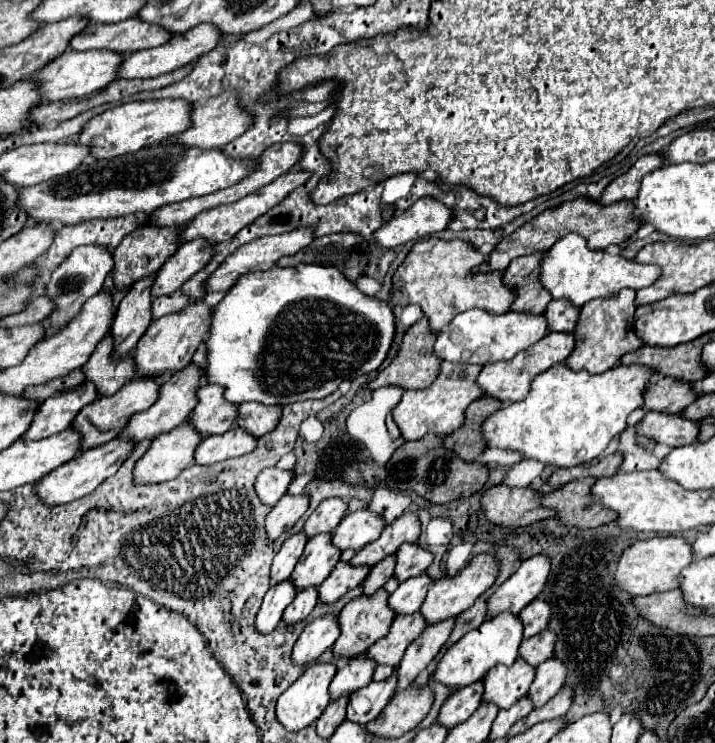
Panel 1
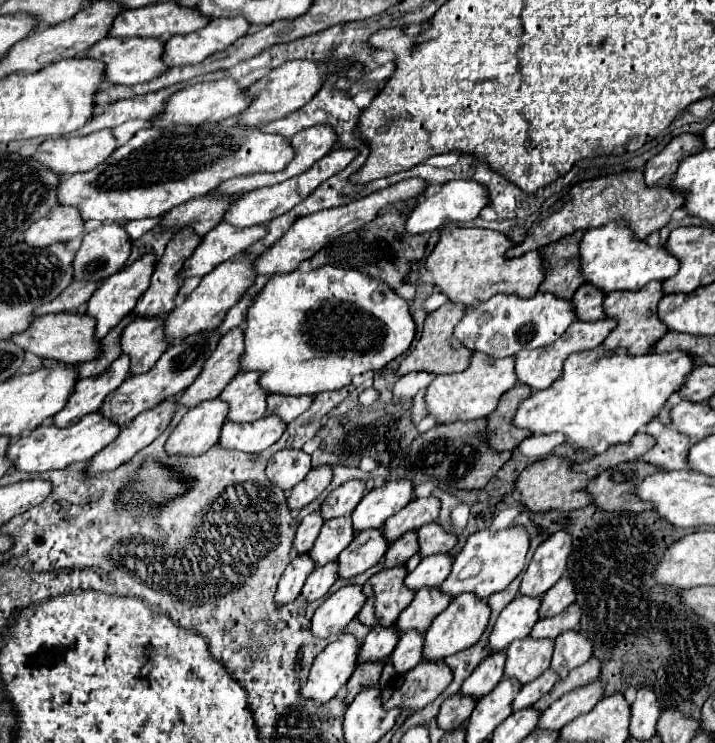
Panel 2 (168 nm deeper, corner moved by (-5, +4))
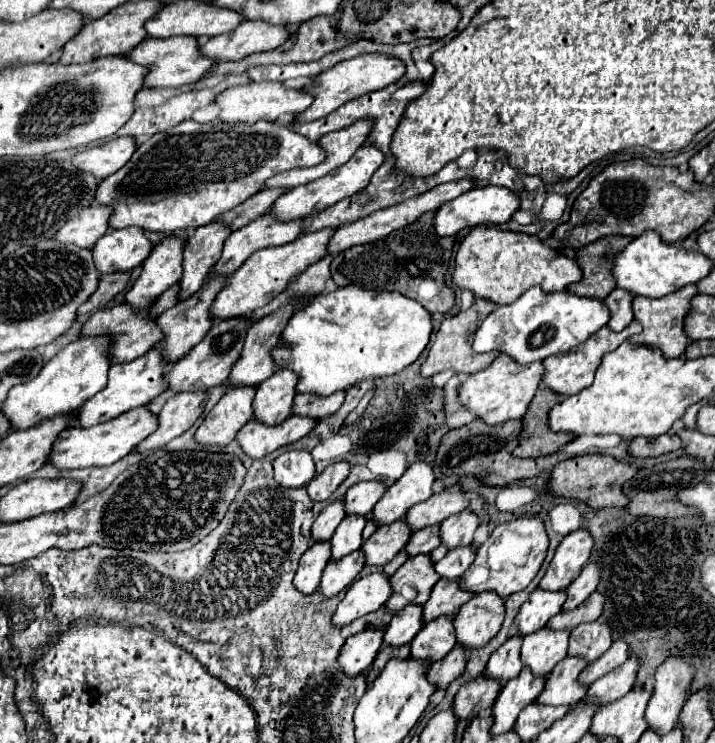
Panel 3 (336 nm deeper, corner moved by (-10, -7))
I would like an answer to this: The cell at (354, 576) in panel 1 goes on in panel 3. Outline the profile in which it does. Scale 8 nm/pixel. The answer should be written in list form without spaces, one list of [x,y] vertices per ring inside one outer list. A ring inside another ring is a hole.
[[[404,519],[378,527],[372,533],[372,537],[360,547],[360,551],[364,553],[364,565],[366,567],[384,567],[404,549],[408,539],[410,539],[410,531],[404,525]]]

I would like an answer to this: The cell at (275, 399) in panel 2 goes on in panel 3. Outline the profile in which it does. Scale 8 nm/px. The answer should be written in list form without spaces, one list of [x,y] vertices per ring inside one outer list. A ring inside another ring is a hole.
[[[338,391],[336,395],[328,395],[324,399],[316,397],[316,395],[296,395],[294,405],[292,405],[292,415],[312,417],[312,419],[320,421],[320,419],[336,413],[342,403],[344,403],[344,391]]]

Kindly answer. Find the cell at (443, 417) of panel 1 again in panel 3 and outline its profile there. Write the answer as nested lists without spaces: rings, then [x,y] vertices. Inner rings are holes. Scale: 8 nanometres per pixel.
[[[498,355],[490,367],[470,375],[458,389],[458,403],[472,411],[476,419],[488,423],[488,425],[498,425],[508,419],[520,419],[526,413],[526,407],[530,399],[534,397],[538,385],[540,385],[540,375],[542,375],[542,363],[528,363],[528,365],[518,365],[506,355]]]

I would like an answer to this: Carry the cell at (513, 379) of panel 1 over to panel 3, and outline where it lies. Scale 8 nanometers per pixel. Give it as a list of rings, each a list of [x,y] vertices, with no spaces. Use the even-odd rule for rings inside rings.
[[[632,321],[632,323],[630,323],[624,331],[620,331],[620,333],[614,333],[612,329],[602,327],[602,329],[596,331],[596,335],[592,335],[592,339],[588,339],[584,345],[580,345],[580,347],[568,351],[568,353],[560,353],[560,355],[552,355],[552,357],[544,359],[544,361],[542,361],[542,365],[544,365],[544,379],[540,379],[542,385],[548,387],[550,391],[556,391],[556,393],[562,395],[562,397],[568,397],[568,395],[578,393],[580,389],[584,389],[584,387],[588,387],[588,385],[592,383],[594,371],[596,371],[596,367],[600,365],[602,355],[608,353],[608,351],[612,351],[612,349],[616,349],[616,347],[618,347],[620,343],[624,343],[630,335],[640,333],[640,331],[642,331],[642,325],[640,325],[638,321]]]

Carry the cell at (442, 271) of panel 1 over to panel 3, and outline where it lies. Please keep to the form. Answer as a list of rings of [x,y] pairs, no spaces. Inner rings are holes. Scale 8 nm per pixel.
[[[494,227],[472,229],[458,247],[452,281],[460,289],[468,289],[476,299],[486,299],[496,305],[508,305],[530,287],[542,287],[546,293],[562,291],[568,283],[580,281],[582,271],[576,265],[574,253],[556,253],[544,247],[538,237],[500,231]]]

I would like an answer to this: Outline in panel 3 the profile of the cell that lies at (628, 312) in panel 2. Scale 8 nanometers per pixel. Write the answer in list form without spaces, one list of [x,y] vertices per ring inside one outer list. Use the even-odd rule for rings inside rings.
[[[688,285],[682,287],[680,291],[674,291],[672,295],[664,295],[658,299],[644,299],[644,297],[634,297],[632,301],[632,311],[634,311],[634,319],[642,323],[644,331],[640,335],[632,335],[630,343],[634,345],[646,345],[652,349],[660,349],[664,357],[680,357],[686,349],[686,345],[690,343],[688,337],[682,331],[682,323],[684,323],[684,315],[688,313],[690,307],[690,299],[696,295],[696,285]]]

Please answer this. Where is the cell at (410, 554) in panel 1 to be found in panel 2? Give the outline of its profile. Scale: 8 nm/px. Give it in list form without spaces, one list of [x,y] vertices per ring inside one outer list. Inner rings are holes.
[[[437,520],[421,526],[417,534],[419,534],[419,552],[423,556],[449,552],[457,544],[457,534],[447,532]]]

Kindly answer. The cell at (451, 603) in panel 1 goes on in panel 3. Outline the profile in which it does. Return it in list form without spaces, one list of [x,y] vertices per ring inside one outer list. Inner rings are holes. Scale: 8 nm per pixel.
[[[520,517],[510,523],[498,525],[486,543],[482,543],[476,551],[476,559],[468,567],[468,571],[460,577],[460,589],[470,593],[496,591],[502,599],[510,597],[528,587],[528,583],[536,577],[544,557],[548,551],[548,537],[544,525],[536,517]]]

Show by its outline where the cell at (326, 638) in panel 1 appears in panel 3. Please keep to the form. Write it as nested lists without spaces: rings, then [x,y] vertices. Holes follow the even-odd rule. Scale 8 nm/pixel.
[[[370,573],[354,581],[344,599],[338,603],[336,613],[332,615],[332,625],[336,629],[350,625],[354,619],[360,619],[372,611],[378,611],[390,597],[392,589],[388,577],[382,573]]]

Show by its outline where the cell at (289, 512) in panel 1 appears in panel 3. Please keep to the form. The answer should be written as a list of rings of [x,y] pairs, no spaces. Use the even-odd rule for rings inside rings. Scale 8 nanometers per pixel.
[[[346,461],[328,465],[320,475],[316,475],[316,477],[306,485],[306,491],[308,491],[310,499],[312,499],[314,503],[330,499],[330,495],[338,489],[338,485],[348,477],[348,471],[350,471],[350,465],[348,465]]]

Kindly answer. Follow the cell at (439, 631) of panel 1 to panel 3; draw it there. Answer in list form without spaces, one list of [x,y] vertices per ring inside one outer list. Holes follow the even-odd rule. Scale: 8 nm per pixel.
[[[484,591],[474,595],[460,611],[454,615],[456,643],[464,649],[484,647],[498,631],[504,621],[504,601],[492,593]]]

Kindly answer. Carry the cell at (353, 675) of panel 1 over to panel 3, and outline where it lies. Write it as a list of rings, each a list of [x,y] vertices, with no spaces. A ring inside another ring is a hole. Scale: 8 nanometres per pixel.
[[[406,607],[396,613],[386,627],[384,645],[388,647],[402,647],[410,643],[416,633],[422,629],[422,607]]]

